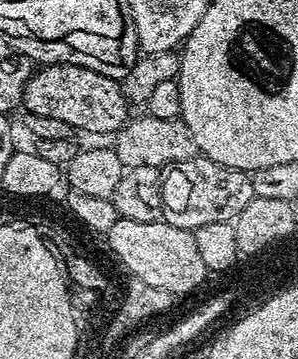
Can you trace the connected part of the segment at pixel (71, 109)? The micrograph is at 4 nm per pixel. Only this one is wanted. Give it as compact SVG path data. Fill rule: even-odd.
M47 64L35 70L24 86L21 107L32 114L68 122L72 130L99 132L107 137L117 134L132 116L131 105L119 81L75 64Z

